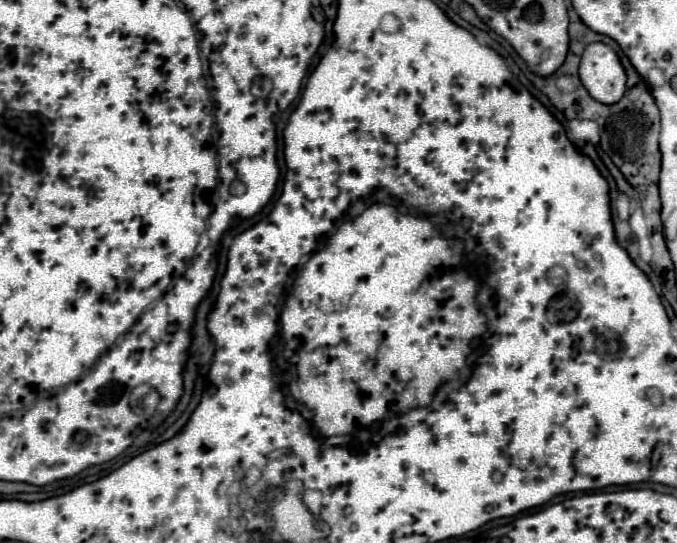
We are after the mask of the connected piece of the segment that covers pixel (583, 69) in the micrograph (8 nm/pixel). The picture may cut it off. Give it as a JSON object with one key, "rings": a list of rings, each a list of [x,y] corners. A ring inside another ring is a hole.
{"rings":[[[591,43],[583,51],[579,77],[589,95],[603,105],[617,103],[625,93],[625,71],[621,61],[605,43]]]}

